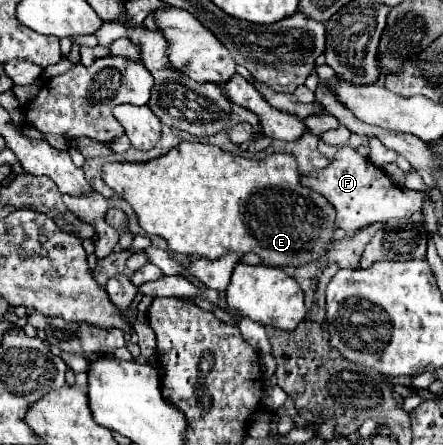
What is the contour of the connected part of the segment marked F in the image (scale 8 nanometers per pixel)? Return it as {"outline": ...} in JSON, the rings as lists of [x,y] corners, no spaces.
{"outline":[[[350,147],[338,149],[334,161],[316,173],[308,173],[302,177],[302,183],[310,187],[312,191],[324,195],[334,207],[336,207],[336,227],[344,229],[346,233],[352,233],[368,223],[374,221],[390,221],[400,217],[412,217],[416,211],[420,211],[422,195],[416,191],[404,191],[396,187],[382,169],[368,157],[362,157],[358,151]]]}

